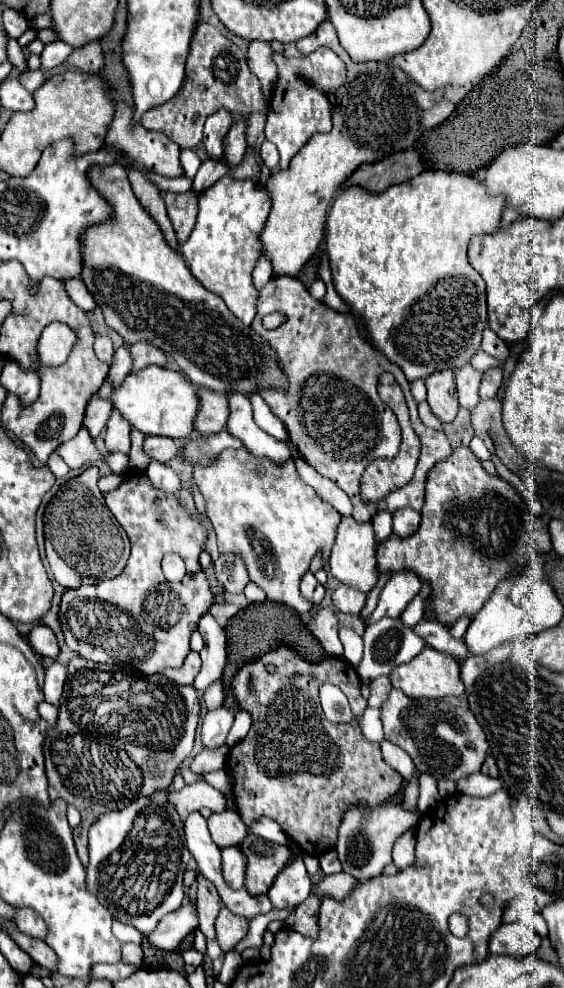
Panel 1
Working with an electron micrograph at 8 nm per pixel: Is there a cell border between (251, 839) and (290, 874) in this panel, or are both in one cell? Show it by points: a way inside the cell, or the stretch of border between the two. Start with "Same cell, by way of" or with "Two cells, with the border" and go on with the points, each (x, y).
Two cells, with the border (267, 894), (280, 870), (291, 860), (289, 846)

